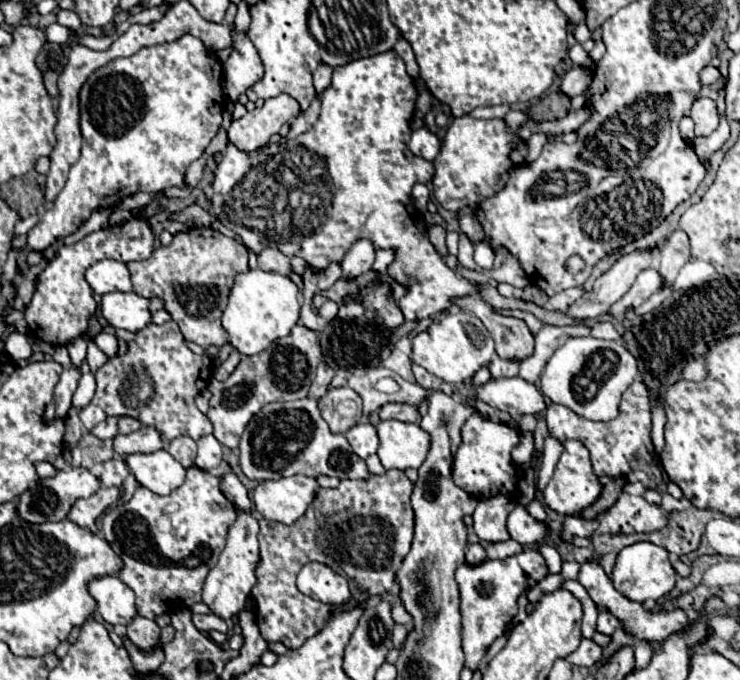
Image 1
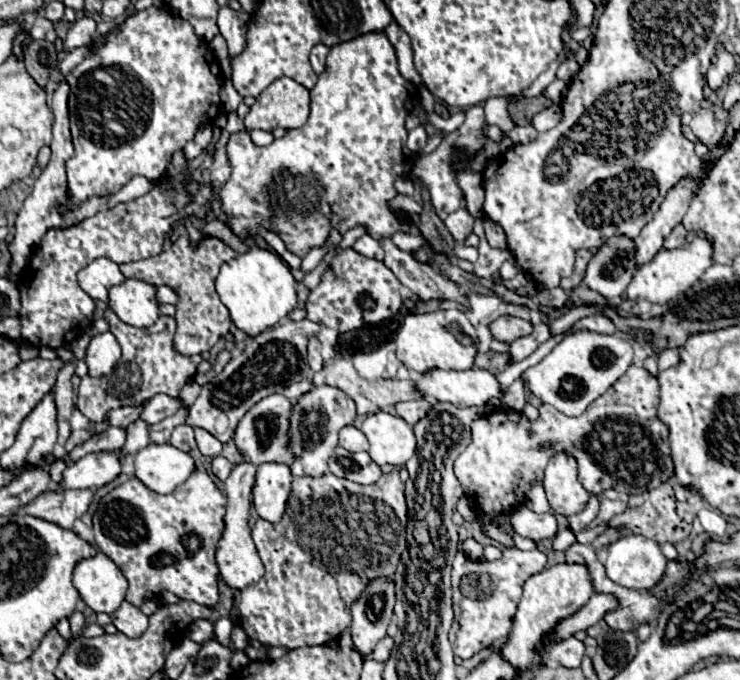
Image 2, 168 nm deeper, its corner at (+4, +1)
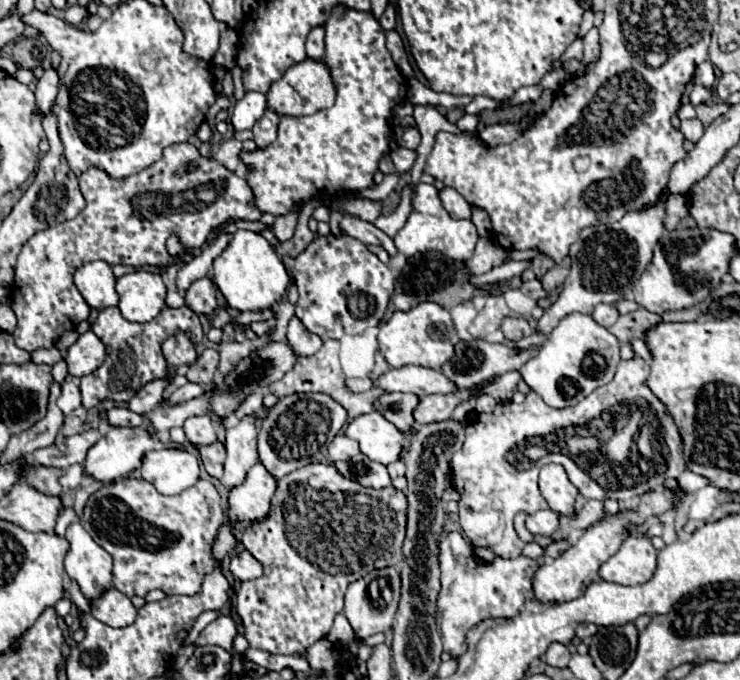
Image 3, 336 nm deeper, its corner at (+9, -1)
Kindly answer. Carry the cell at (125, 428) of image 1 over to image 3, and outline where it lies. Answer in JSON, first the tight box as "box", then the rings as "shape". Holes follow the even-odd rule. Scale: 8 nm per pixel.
{"box":[168,382,204,404],"shape":[[[186,382],[184,386],[180,386],[180,388],[170,396],[168,402],[172,402],[172,404],[182,404],[182,402],[188,402],[188,400],[192,400],[192,398],[198,398],[198,396],[202,396],[202,394],[204,394],[204,390],[200,384]]]}

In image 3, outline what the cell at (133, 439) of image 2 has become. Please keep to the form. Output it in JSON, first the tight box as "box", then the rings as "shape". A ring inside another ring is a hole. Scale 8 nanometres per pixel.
{"box":[108,408,144,426],"shape":[[[112,408],[108,410],[108,422],[112,426],[140,426],[144,420],[140,414],[134,414],[128,408]]]}

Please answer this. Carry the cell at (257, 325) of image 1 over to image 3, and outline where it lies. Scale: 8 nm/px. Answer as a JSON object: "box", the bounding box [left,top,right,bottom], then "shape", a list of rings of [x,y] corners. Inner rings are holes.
{"box":[212,230,290,312],"shape":[[[236,230],[226,250],[218,258],[214,258],[212,274],[214,274],[214,284],[224,294],[228,306],[240,312],[264,310],[276,306],[286,294],[286,288],[290,284],[290,276],[278,254],[274,252],[274,248],[268,244],[264,236],[250,230]]]}

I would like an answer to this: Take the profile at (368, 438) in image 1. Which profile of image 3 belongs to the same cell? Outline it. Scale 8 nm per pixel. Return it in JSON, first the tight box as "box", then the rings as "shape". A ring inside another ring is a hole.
{"box":[328,434,360,462],"shape":[[[338,434],[330,446],[328,446],[328,456],[330,456],[330,462],[338,462],[338,460],[348,460],[352,456],[360,454],[360,448],[358,448],[358,442],[356,440],[350,440],[348,436],[344,434]]]}

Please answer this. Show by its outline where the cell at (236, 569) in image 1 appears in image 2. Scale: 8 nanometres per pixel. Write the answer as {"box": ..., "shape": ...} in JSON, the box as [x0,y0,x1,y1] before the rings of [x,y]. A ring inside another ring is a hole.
{"box":[215,462,263,590],"shape":[[[245,462],[239,466],[233,466],[231,476],[225,480],[225,494],[227,494],[227,514],[225,514],[225,528],[221,532],[221,540],[217,544],[215,562],[219,568],[219,576],[223,582],[233,590],[243,590],[251,584],[257,584],[263,576],[263,562],[257,554],[257,548],[253,544],[251,528],[249,528],[249,516],[251,516],[251,488],[255,480],[255,466]]]}

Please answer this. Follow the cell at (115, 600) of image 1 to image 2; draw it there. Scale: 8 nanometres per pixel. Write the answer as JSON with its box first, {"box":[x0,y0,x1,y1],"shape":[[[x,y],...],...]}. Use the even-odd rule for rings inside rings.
{"box":[73,552,127,614],"shape":[[[101,552],[75,566],[73,584],[91,610],[105,614],[113,614],[125,600],[127,592],[125,576]]]}

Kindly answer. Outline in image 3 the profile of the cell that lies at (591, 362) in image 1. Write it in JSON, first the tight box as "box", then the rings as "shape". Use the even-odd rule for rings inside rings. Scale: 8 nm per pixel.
{"box":[520,314,620,408],"shape":[[[568,314],[550,332],[548,340],[542,344],[538,354],[530,358],[520,374],[526,384],[536,390],[542,400],[552,408],[566,408],[578,404],[596,388],[608,384],[614,378],[616,366],[620,362],[620,344],[614,334],[604,326],[594,322],[588,314]]]}

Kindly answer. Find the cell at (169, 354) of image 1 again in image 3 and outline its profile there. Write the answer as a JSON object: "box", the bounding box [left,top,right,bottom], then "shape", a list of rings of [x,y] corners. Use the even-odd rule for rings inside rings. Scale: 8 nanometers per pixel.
{"box":[82,306,204,408],"shape":[[[116,306],[104,308],[96,322],[92,324],[92,332],[104,342],[106,346],[106,358],[100,368],[96,368],[92,374],[82,376],[82,406],[92,408],[98,406],[104,398],[116,400],[116,402],[128,402],[144,384],[156,378],[168,378],[168,364],[162,356],[162,342],[178,332],[186,332],[190,340],[197,346],[204,337],[203,328],[196,312],[192,312],[188,306],[182,308],[164,308],[152,322],[128,322]]]}

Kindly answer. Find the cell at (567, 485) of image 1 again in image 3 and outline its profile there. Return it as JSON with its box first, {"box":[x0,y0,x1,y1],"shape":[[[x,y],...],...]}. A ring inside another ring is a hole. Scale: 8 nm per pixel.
{"box":[538,464,578,516],"shape":[[[546,464],[540,468],[538,488],[554,512],[564,514],[564,516],[574,514],[578,490],[568,480],[568,476],[560,464]]]}

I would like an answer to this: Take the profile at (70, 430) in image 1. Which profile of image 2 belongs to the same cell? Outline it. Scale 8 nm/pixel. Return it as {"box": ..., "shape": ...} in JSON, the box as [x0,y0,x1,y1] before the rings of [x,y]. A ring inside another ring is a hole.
{"box":[55,362,75,448],"shape":[[[65,362],[65,366],[61,368],[57,382],[55,382],[55,402],[57,402],[57,424],[59,424],[59,448],[67,442],[69,434],[71,434],[71,426],[69,426],[69,416],[73,414],[75,408],[75,392],[71,388],[71,376],[75,374],[75,362]]]}

